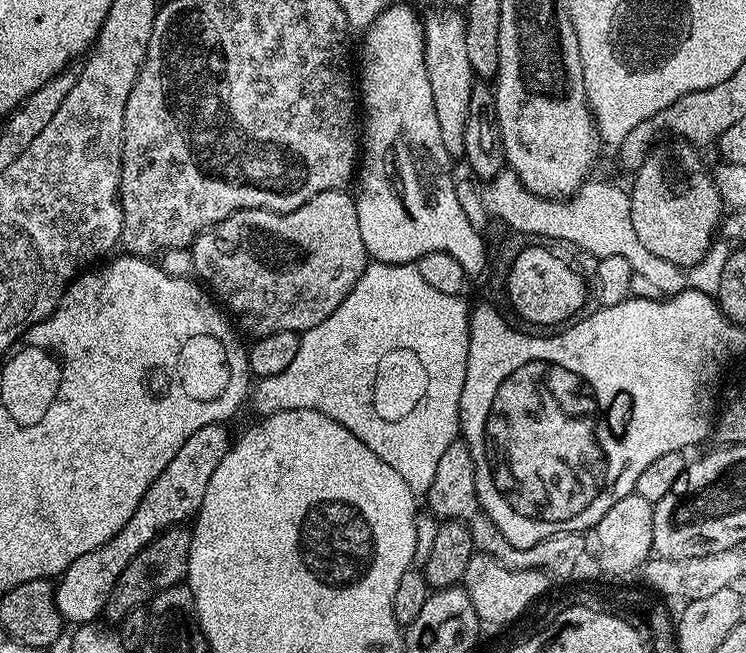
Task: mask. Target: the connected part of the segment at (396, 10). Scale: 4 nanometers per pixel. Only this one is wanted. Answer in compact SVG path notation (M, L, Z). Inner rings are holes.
M397 2L387 8L368 28L363 29L364 41L358 44L358 100L362 105L362 155L358 160L358 184L360 189L354 192L356 209L358 210L358 230L362 230L362 242L366 246L369 257L382 264L399 264L401 262L415 262L426 254L441 252L450 254L457 262L462 262L462 270L470 278L483 273L489 267L489 245L484 245L478 229L472 225L460 196L456 193L456 180L452 177L453 157L448 155L446 146L442 142L442 130L438 130L438 114L434 114L434 94L430 94L430 78L426 78L426 58L424 57L424 25L421 13L416 13L410 5Z

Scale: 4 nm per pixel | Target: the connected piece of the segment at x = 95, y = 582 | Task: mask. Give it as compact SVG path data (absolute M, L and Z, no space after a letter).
M211 424L202 426L202 430L194 430L190 438L170 458L170 466L154 478L150 490L142 494L142 502L138 502L138 510L130 517L130 522L110 538L102 546L90 550L90 554L82 554L70 567L61 572L55 581L56 605L60 616L69 625L79 626L91 624L103 613L108 604L110 594L126 566L130 566L130 558L142 550L158 534L168 528L175 528L191 521L202 506L202 498L206 498L206 486L210 486L210 477L214 470L218 470L218 462L226 458L230 447L227 427L224 424Z

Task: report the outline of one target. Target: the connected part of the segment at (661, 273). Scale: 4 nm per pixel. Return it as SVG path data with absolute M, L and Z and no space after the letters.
M505 170L483 185L484 208L490 215L497 216L505 224L505 229L520 233L525 238L545 236L548 240L561 240L564 244L573 244L589 252L593 258L610 255L626 258L633 273L647 278L660 291L661 297L671 298L688 290L698 290L715 297L730 251L727 243L713 243L706 255L686 268L679 268L674 262L666 262L666 258L650 254L650 250L642 246L638 234L634 234L634 222L630 222L629 193L625 189L623 192L616 184L595 180L585 183L570 198L549 200L547 196L535 196L511 170Z

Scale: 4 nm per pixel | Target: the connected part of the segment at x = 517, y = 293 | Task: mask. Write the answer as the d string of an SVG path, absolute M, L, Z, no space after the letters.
M525 246L510 266L507 294L513 310L522 319L532 324L563 325L585 311L584 299L588 294L590 296L590 288L584 285L583 278L562 257L555 256L550 249Z

